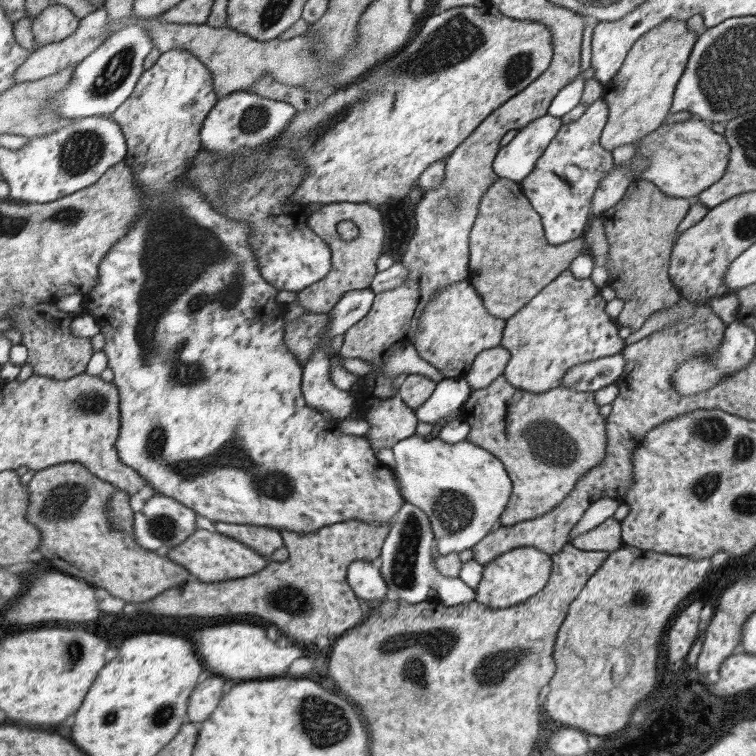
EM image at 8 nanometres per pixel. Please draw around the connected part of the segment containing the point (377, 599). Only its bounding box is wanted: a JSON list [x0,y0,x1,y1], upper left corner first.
[347,560,387,609]

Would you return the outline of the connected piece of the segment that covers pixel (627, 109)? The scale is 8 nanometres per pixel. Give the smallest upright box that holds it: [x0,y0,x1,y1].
[600,19,698,152]

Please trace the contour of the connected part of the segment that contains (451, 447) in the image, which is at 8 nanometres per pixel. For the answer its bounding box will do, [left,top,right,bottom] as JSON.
[392,434,513,555]

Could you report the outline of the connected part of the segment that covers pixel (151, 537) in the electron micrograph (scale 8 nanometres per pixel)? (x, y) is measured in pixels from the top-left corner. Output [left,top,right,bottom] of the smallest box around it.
[134,491,196,552]

